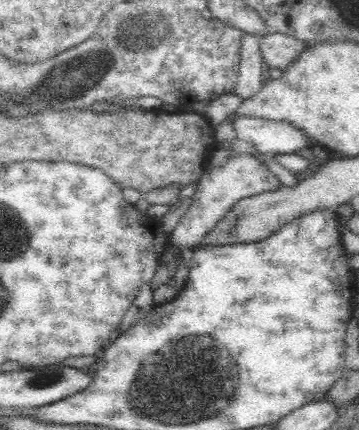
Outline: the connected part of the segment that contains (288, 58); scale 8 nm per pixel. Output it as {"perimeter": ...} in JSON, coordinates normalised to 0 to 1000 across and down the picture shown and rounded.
{"perimeter":[[[769,72],[760,79],[741,81],[727,91],[724,112],[735,128],[738,156],[774,160],[786,170],[802,158],[813,158],[841,123],[872,114],[877,102],[847,93],[830,93],[819,84]]]}

